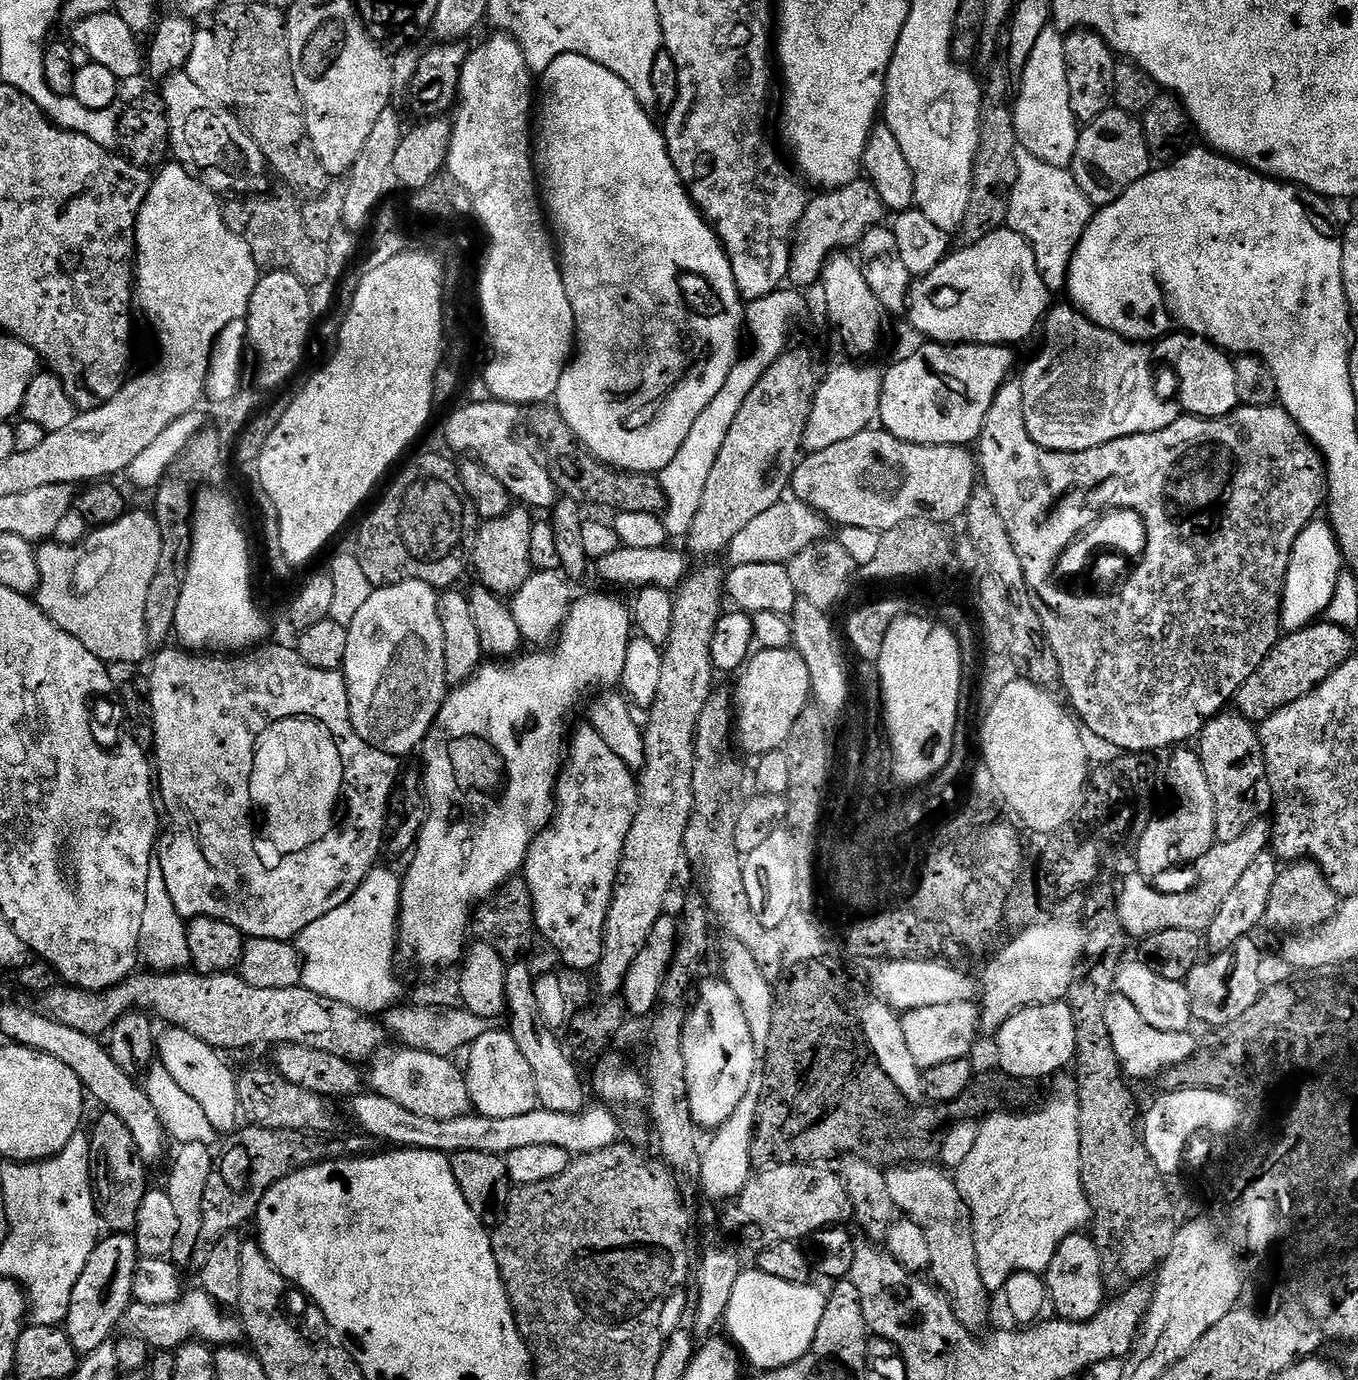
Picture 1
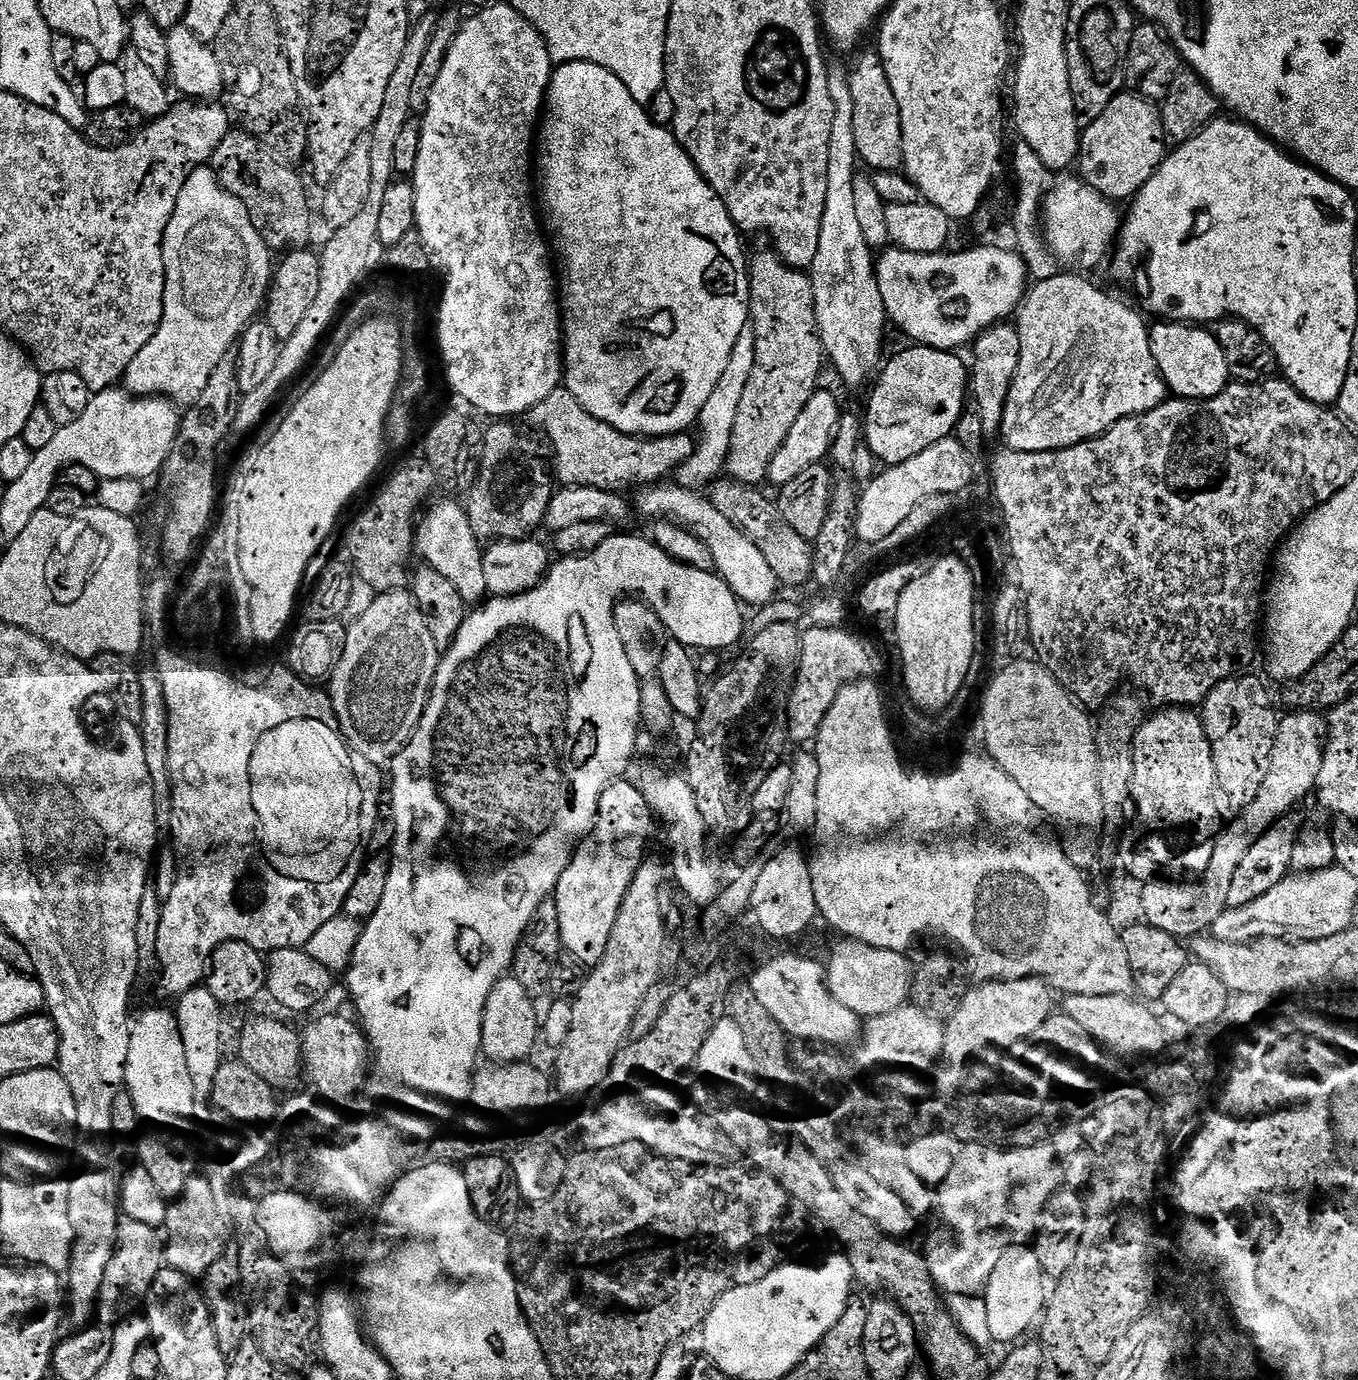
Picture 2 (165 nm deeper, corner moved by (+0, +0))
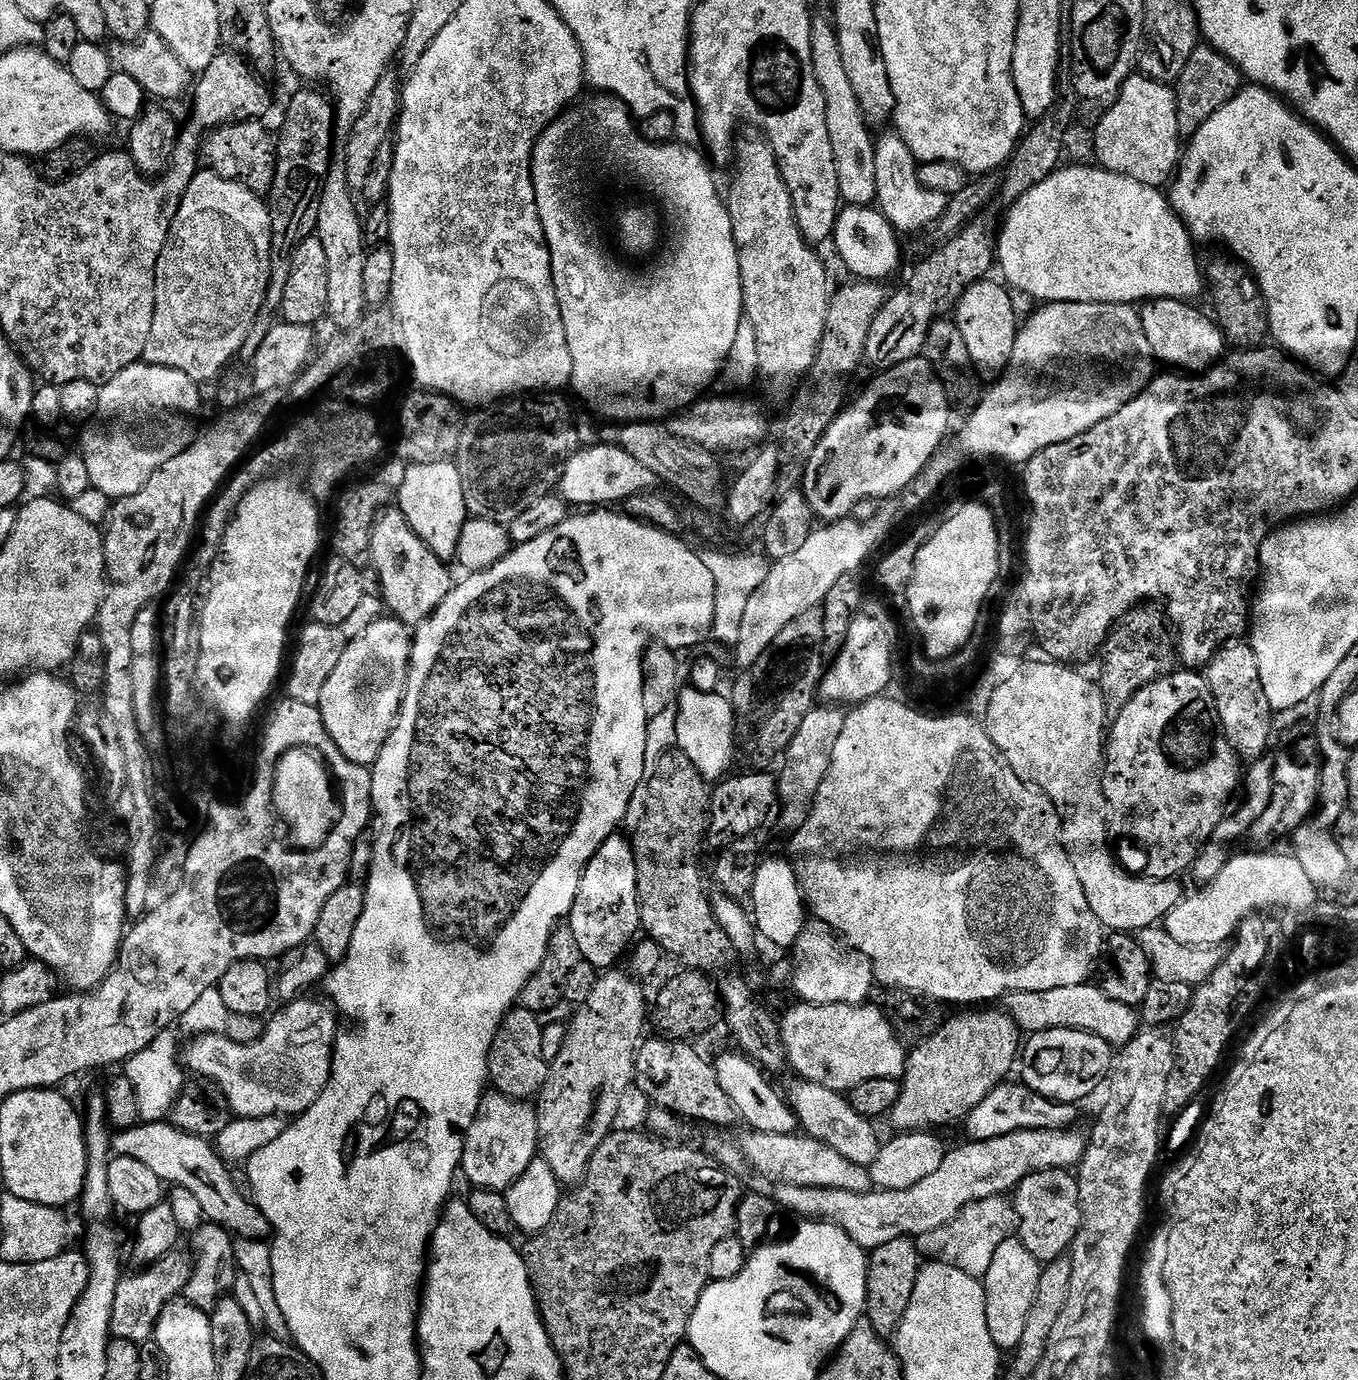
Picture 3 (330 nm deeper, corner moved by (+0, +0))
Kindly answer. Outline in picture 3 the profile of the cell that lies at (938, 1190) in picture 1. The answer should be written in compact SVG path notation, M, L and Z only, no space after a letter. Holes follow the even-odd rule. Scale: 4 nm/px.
M800 1080L788 1092L786 1103L798 1121L799 1127L820 1143L838 1150L842 1158L850 1158L858 1166L871 1169L874 1158L878 1158L881 1137L876 1137L873 1121L860 1116L858 1110L848 1101L847 1095L835 1092L826 1086L818 1086L809 1080Z

